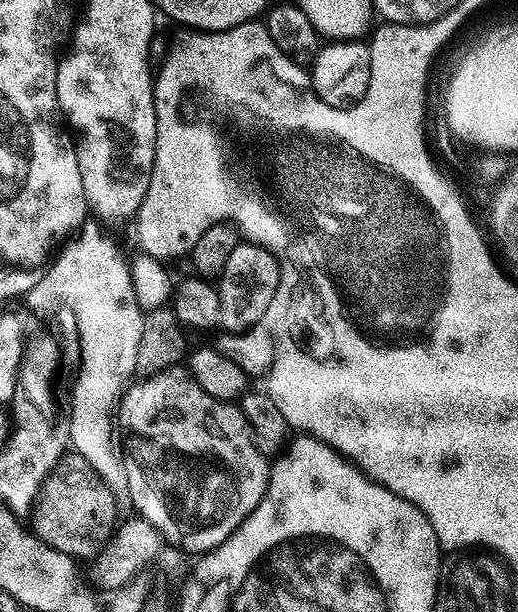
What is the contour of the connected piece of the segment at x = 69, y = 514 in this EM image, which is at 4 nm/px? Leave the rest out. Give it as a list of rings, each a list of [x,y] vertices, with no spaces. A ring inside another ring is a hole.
[[[67,452],[44,479],[38,498],[35,499],[33,531],[53,548],[82,560],[90,556],[91,550],[102,551],[104,544],[115,533],[115,502],[116,495],[107,487],[105,480],[93,472],[89,460],[80,454]]]

